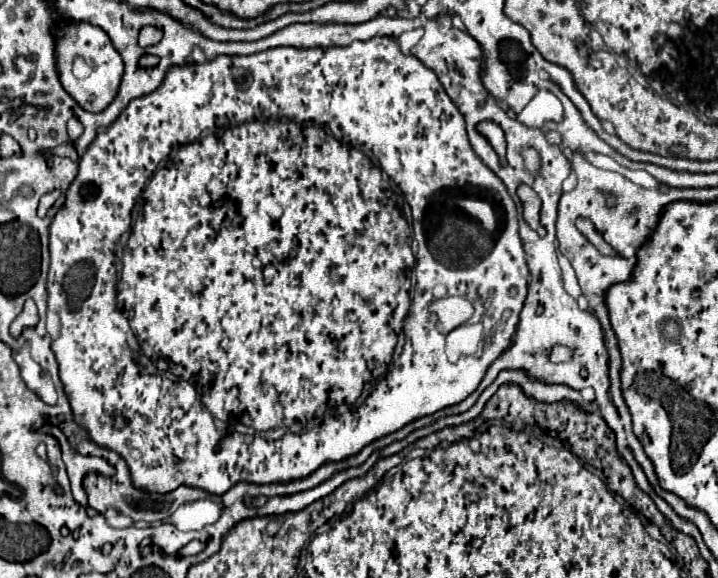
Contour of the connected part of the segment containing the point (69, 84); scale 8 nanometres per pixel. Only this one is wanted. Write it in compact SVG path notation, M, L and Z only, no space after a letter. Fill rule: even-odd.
M60 22L56 32L56 62L60 70L60 80L64 90L88 112L102 112L118 94L118 86L122 80L124 64L112 46L106 32L92 24L64 24ZM80 57L82 69L80 75L73 73L76 58ZM84 60L84 70L83 70Z

